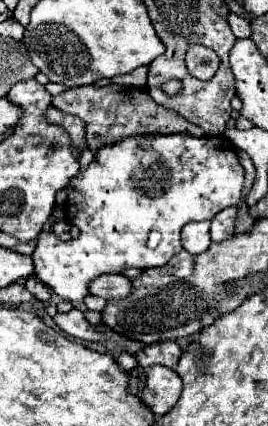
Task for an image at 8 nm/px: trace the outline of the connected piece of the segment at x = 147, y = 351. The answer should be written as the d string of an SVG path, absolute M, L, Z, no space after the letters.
M157 342L151 344L143 350L139 350L135 354L135 360L139 362L139 366L167 366L167 368L177 368L177 362L181 358L181 348L177 346L177 342Z

